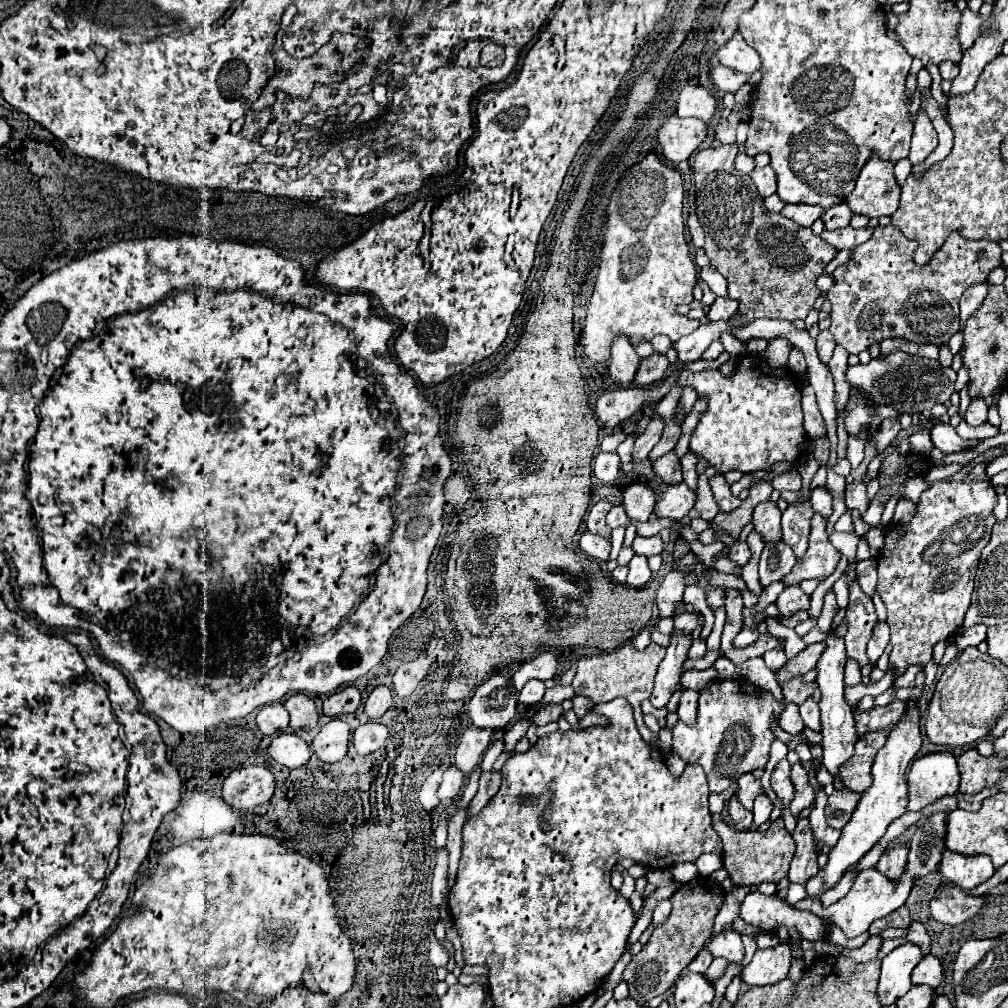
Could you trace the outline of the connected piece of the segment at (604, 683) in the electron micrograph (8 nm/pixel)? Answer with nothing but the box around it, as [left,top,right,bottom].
[572,642,666,746]

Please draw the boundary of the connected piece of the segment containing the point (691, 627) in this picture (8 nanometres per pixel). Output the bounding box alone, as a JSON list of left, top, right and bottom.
[674,614,698,634]

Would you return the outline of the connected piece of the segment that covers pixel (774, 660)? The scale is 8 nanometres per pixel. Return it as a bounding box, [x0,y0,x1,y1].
[764,648,788,670]

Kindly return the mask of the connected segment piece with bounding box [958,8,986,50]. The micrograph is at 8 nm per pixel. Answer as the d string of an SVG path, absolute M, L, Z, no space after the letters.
M968 8L962 12L962 24L958 30L958 40L960 40L962 50L966 50L966 48L970 48L970 44L974 44L976 36L982 32L984 22L986 22L984 18L980 18L978 14L974 14Z

